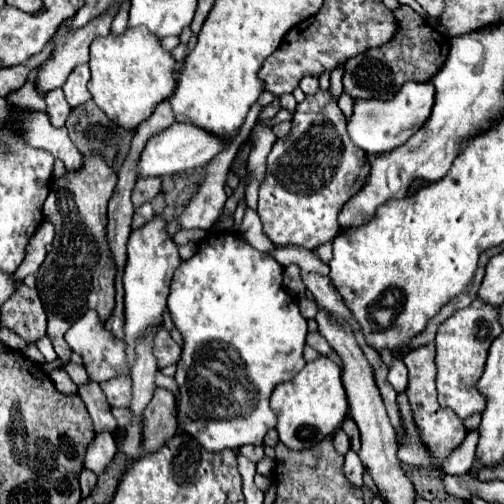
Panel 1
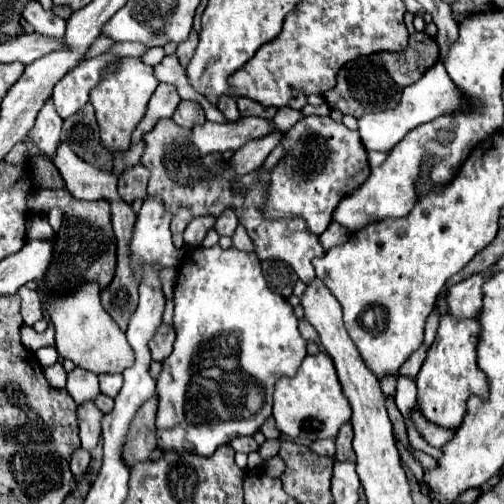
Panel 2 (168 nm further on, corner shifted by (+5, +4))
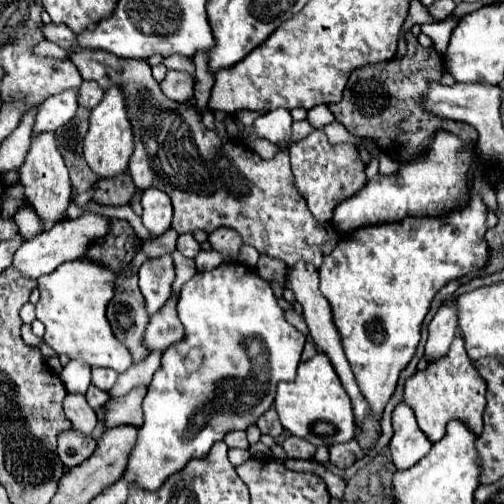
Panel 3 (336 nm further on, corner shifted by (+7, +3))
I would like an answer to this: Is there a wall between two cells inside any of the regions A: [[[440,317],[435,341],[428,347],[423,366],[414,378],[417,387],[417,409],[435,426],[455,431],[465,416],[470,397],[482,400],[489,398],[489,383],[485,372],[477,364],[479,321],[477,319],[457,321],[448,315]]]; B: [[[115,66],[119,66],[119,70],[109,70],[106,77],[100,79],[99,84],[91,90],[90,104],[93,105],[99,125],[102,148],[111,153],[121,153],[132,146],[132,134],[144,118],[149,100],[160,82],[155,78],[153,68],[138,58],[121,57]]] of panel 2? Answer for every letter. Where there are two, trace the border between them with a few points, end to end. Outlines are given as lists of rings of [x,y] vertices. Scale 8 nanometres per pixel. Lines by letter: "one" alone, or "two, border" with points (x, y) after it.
A: one
B: one

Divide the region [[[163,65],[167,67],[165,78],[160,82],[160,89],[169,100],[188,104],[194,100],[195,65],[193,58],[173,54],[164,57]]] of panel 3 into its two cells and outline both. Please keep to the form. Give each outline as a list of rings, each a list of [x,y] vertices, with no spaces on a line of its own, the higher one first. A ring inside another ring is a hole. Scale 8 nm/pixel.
[[[173,54],[172,56],[164,57],[162,63],[167,67],[167,70],[185,72],[195,79],[196,68],[193,64],[193,58],[180,56],[180,54]]]
[[[168,70],[160,82],[160,89],[169,100],[188,104],[194,100],[194,79],[185,72]]]

